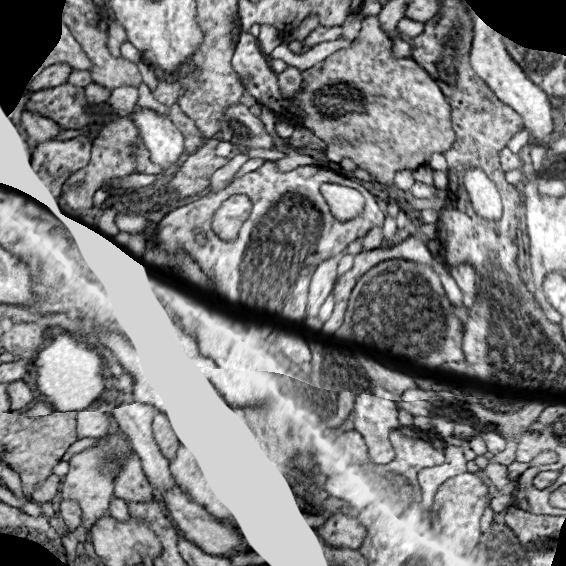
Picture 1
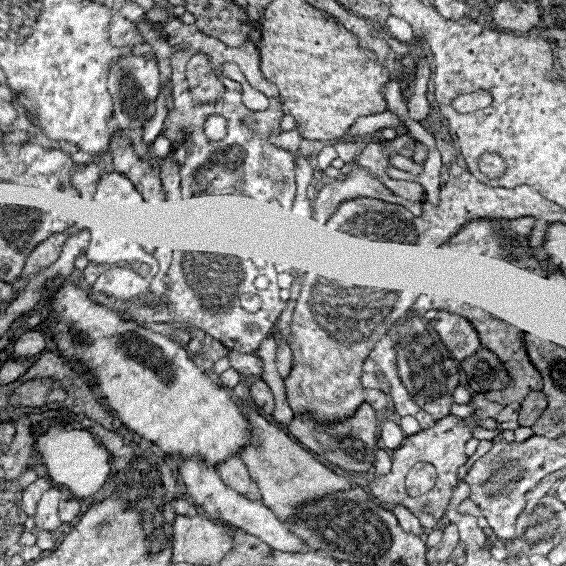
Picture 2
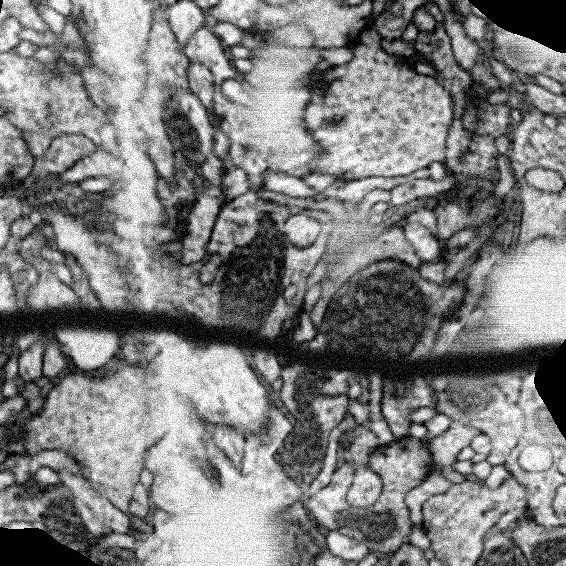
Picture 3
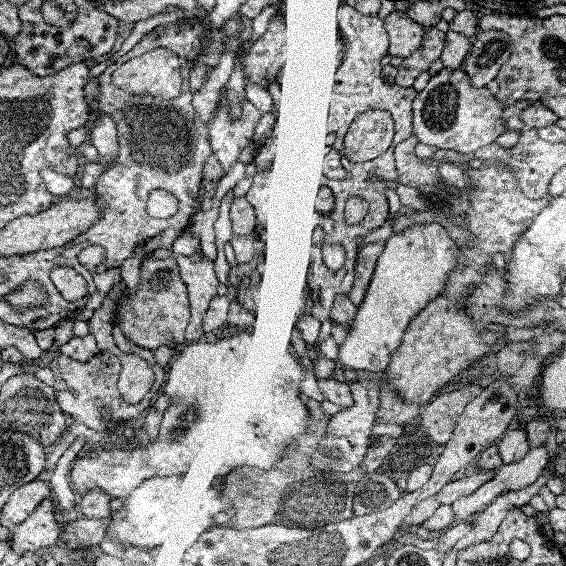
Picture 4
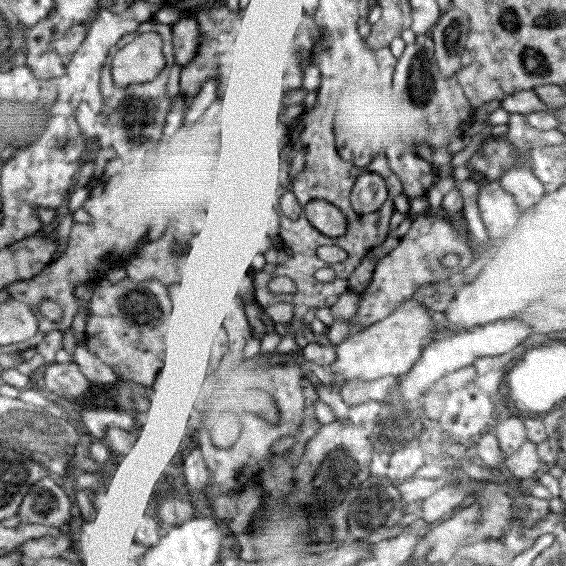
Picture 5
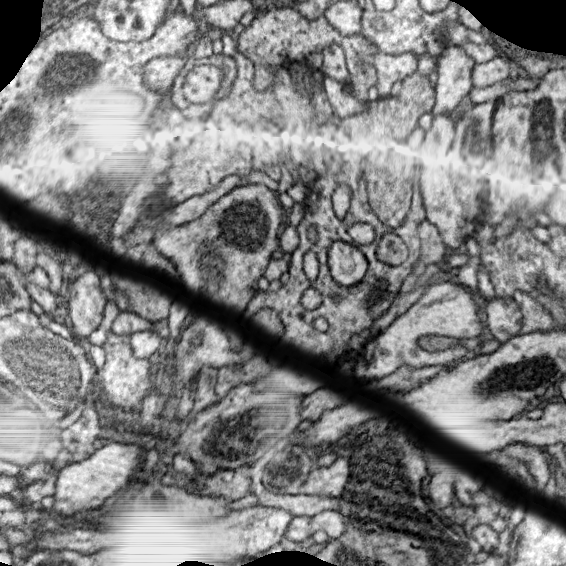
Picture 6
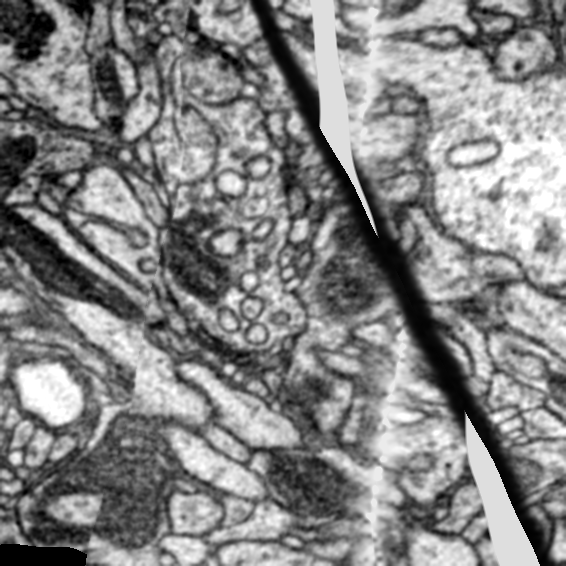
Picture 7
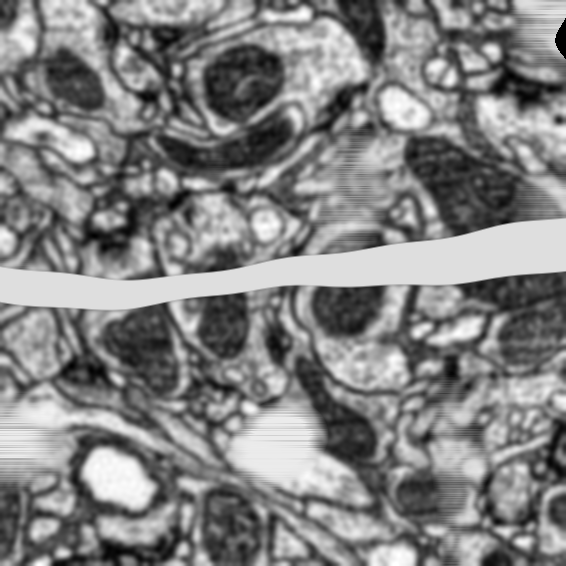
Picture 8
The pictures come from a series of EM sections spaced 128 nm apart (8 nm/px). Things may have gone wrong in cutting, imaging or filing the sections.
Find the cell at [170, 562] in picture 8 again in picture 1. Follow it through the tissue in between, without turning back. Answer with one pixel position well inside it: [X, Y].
[44, 492]

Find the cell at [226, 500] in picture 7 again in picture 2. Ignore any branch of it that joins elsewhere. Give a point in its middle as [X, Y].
[251, 554]

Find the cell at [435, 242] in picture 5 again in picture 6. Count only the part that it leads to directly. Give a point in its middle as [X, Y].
[447, 310]

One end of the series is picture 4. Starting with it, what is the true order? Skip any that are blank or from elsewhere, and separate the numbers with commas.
4, 5, 6, 7, 2, 3, 1, 8

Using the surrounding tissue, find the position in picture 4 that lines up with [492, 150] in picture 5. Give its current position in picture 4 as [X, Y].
[505, 159]

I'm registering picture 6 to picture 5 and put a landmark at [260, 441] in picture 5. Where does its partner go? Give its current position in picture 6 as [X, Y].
[220, 364]

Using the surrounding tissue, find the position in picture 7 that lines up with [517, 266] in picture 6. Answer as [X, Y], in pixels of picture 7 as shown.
[49, 142]

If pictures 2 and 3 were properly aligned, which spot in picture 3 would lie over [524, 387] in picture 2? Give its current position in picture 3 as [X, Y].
[502, 421]

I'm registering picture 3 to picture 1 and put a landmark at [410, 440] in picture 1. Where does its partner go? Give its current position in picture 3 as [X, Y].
[393, 464]

